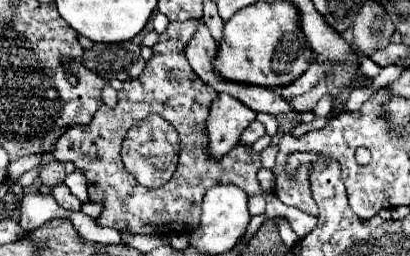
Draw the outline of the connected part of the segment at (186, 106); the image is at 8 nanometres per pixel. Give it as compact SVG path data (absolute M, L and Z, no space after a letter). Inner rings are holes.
M198 21L170 23L170 27L160 35L160 41L152 47L154 55L146 63L142 75L138 79L126 81L118 93L118 107L112 111L98 111L88 127L70 127L70 131L62 135L62 141L56 147L58 161L72 161L86 173L90 203L104 207L96 217L96 223L102 227L114 227L116 231L128 231L130 235L170 235L174 231L178 235L188 233L198 227L204 193L218 185L224 173L234 173L234 185L238 185L242 191L262 191L256 179L256 173L262 167L260 155L252 153L250 147L238 145L234 151L230 151L230 155L226 155L226 159L202 159L202 147L206 147L202 123L206 121L210 105L218 93L202 83L202 79L186 63L184 45L194 33L194 27L198 27ZM154 113L162 115L178 131L182 147L176 173L160 189L142 187L124 169L120 159L120 145L126 131Z

